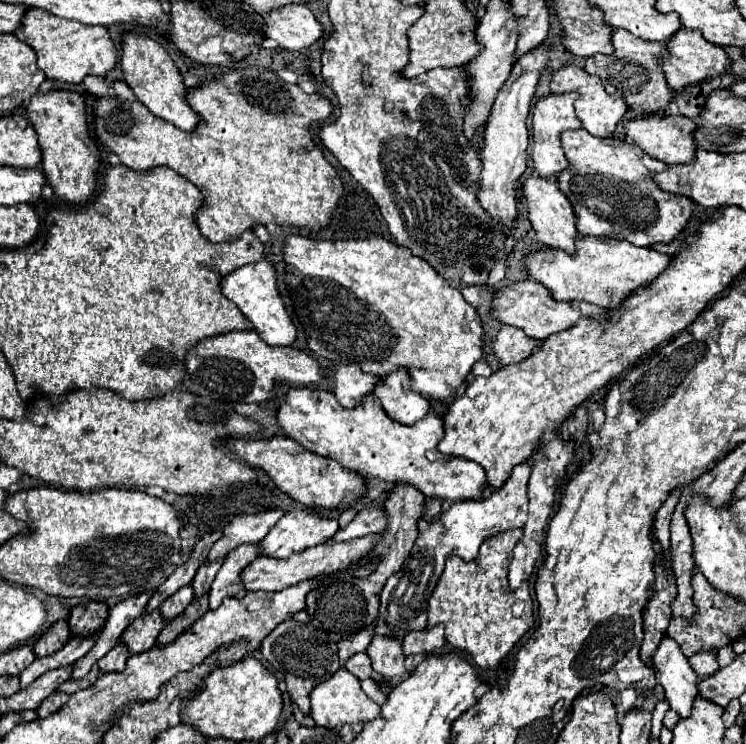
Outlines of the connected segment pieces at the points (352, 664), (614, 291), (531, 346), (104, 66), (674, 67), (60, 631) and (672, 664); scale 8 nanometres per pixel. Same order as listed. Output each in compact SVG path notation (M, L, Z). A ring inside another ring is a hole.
M359 652L357 656L351 656L351 658L345 662L345 668L347 668L351 674L355 674L359 680L369 678L371 672L373 672L371 660L369 660L369 656L367 656L365 652Z
M579 236L577 252L573 254L565 254L561 250L539 250L529 252L523 262L527 276L543 284L555 300L583 300L589 304L597 304L601 308L615 308L641 284L647 284L657 274L661 274L667 268L669 260L671 256L667 254L659 254L651 248L633 246L627 240Z
M501 326L499 334L493 342L493 354L501 364L515 364L531 356L531 352L539 346L539 340L527 338L521 330L513 326Z
M29 8L21 20L21 26L13 34L33 48L37 54L37 66L51 80L79 84L89 74L105 76L117 62L115 44L103 26L87 26L81 22L63 20L39 8Z
M679 28L669 40L667 40L667 56L661 56L661 72L667 78L667 84L681 92L687 84L693 82L701 82L705 78L711 78L715 74L725 74L729 72L729 56L725 54L725 50L721 46L713 46L707 40L703 40L703 36L699 32L693 30L685 30Z
M67 618L57 620L57 624L53 624L37 642L35 642L35 654L37 656L49 656L57 650L61 650L65 646L65 642L69 640L71 630L69 630L69 622Z
M665 634L651 660L657 670L659 686L665 690L665 698L671 708L681 718L691 716L693 700L697 696L697 674L689 666L679 644Z

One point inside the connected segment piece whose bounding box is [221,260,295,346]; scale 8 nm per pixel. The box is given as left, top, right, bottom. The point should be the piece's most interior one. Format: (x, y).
(253, 288)

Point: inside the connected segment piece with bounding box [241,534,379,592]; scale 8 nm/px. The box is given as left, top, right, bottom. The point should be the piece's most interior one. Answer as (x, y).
(265, 573)

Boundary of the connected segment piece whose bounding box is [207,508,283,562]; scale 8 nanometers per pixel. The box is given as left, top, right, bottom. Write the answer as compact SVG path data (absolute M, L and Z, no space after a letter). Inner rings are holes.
M273 508L273 510L261 512L261 514L245 514L245 516L233 518L225 526L223 536L213 544L207 560L209 562L219 560L219 558L227 556L233 548L237 548L245 542L247 544L259 544L281 516L283 516L281 508Z

